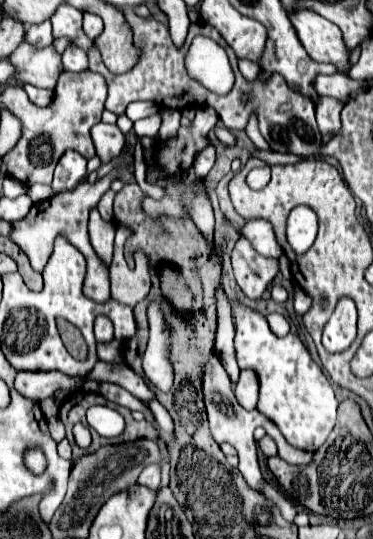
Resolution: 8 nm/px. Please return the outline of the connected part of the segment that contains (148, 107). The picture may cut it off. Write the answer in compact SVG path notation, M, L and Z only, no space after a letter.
M133 102L125 110L125 114L129 116L129 120L133 120L133 122L145 118L147 114L155 114L155 112L159 112L159 106L153 104L153 102Z

